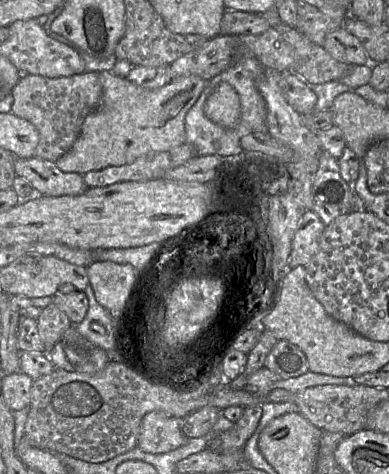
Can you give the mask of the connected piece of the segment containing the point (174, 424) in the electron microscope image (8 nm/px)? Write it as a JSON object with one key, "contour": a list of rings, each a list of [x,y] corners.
{"contour":[[[164,412],[146,414],[141,421],[137,447],[150,454],[162,454],[185,445],[192,438],[182,432],[184,419]]]}

